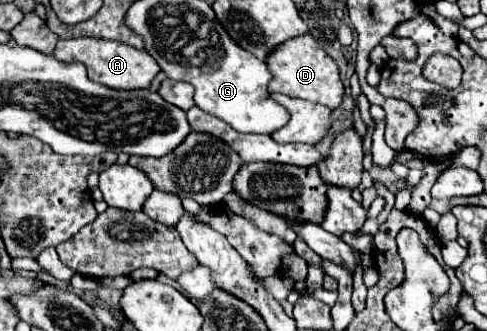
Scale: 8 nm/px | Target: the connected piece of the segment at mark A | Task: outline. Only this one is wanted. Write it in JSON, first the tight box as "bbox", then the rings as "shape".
{"bbox":[54,37,160,89],"shape":[[[78,37],[78,39],[60,39],[54,53],[58,61],[64,63],[84,63],[88,69],[88,77],[100,85],[112,87],[112,89],[148,89],[156,73],[160,71],[158,63],[152,59],[148,51],[138,51],[130,45],[124,45],[120,41],[106,41],[106,39],[96,39],[96,37]]]}

